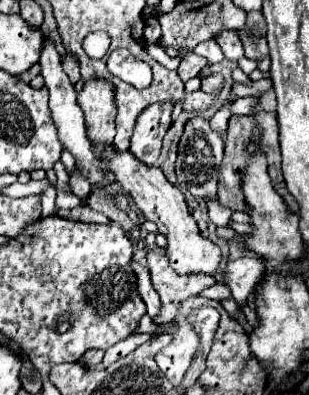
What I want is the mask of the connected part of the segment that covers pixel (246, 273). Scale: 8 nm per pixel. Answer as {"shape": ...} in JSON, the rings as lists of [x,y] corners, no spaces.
{"shape":[[[243,256],[225,266],[225,284],[231,288],[241,314],[249,292],[257,286],[257,282],[261,282],[261,274],[265,274],[265,262],[257,256]]]}

